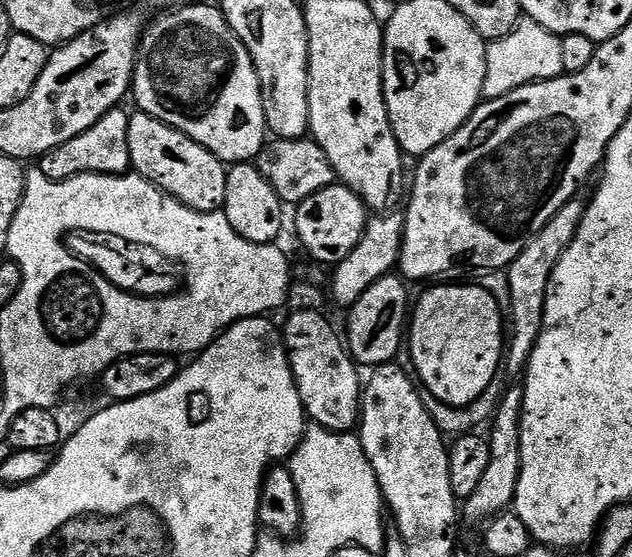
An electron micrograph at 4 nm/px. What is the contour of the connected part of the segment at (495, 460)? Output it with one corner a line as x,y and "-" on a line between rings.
520,385
513,386
501,398
497,406
497,415
493,418
493,427
487,433
491,460
487,464
487,472
483,472
483,480
479,480
479,488
464,499
463,514
471,521
480,523
488,520
494,514
500,514
510,509
513,493
517,491
517,481
521,471
521,405
524,389

